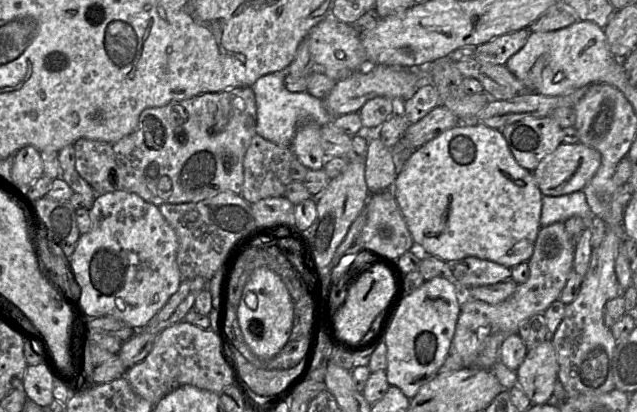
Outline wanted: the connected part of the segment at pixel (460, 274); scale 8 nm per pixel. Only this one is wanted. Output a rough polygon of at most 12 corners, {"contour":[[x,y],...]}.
{"contour":[[466,257],[452,264],[462,288],[511,279],[511,268]]}

